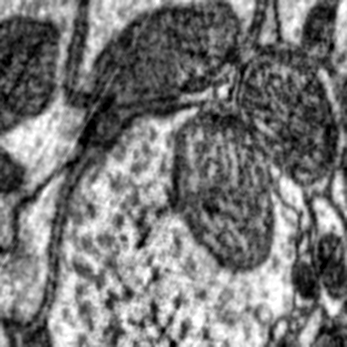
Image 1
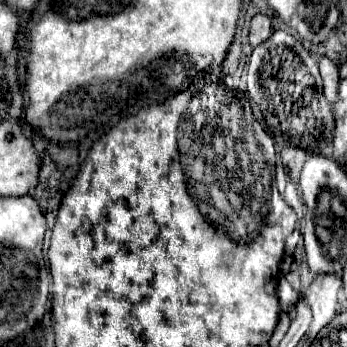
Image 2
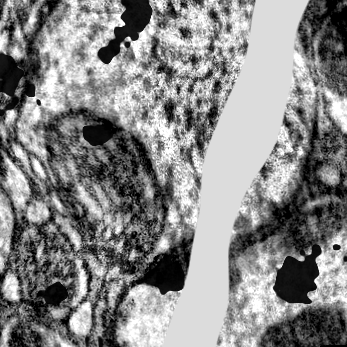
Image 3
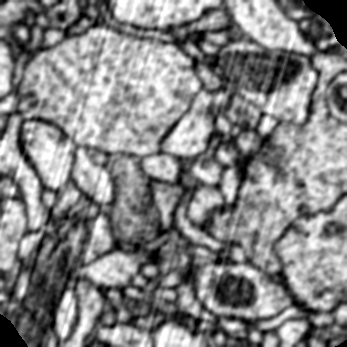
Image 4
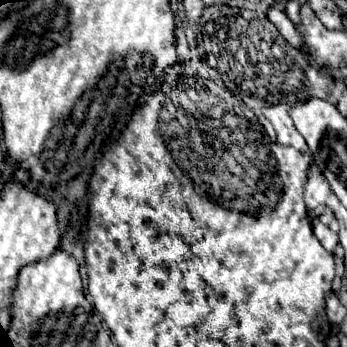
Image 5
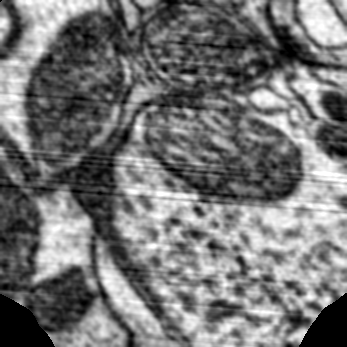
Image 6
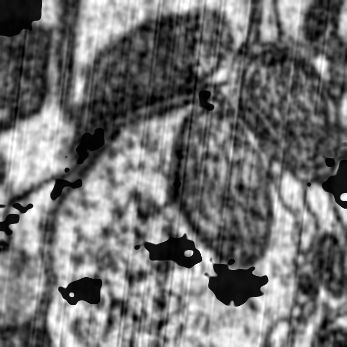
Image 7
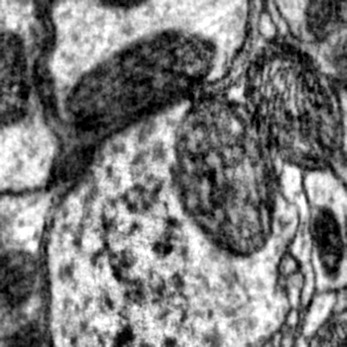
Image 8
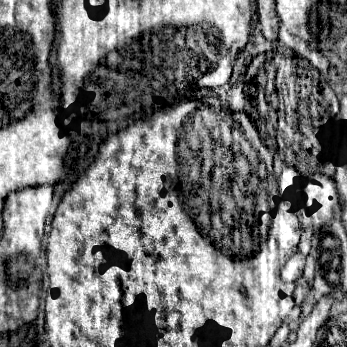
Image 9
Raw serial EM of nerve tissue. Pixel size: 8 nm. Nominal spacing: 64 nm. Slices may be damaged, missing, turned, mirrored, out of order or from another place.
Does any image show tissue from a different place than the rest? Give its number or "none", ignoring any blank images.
4

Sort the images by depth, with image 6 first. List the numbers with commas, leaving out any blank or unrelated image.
6, 1, 7, 9, 8, 5, 2, 3

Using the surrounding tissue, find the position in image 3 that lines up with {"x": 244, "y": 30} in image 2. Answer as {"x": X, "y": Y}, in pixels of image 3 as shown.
{"x": 96, "y": 316}

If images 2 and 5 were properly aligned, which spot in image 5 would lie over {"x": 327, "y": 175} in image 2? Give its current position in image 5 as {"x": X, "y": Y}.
{"x": 313, "y": 109}

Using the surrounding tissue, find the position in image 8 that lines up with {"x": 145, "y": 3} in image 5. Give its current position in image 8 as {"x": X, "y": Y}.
{"x": 221, "y": 7}

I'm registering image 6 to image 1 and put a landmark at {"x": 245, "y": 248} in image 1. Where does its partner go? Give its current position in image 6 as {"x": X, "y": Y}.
{"x": 277, "y": 168}

